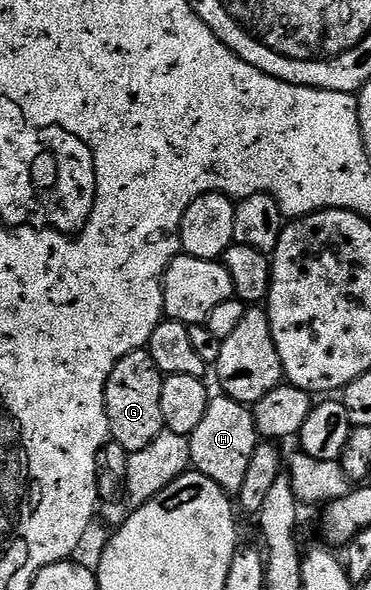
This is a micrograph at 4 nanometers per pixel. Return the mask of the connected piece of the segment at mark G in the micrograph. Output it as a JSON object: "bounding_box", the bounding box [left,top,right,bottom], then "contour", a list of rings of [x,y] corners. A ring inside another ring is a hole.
{"bounding_box":[105,350,165,454],"contour":[[[146,350],[125,354],[125,358],[121,358],[113,366],[113,374],[109,374],[105,406],[110,439],[120,444],[129,454],[145,450],[145,446],[149,446],[149,442],[153,442],[165,430],[161,414],[161,386],[164,379],[163,371]]]}

